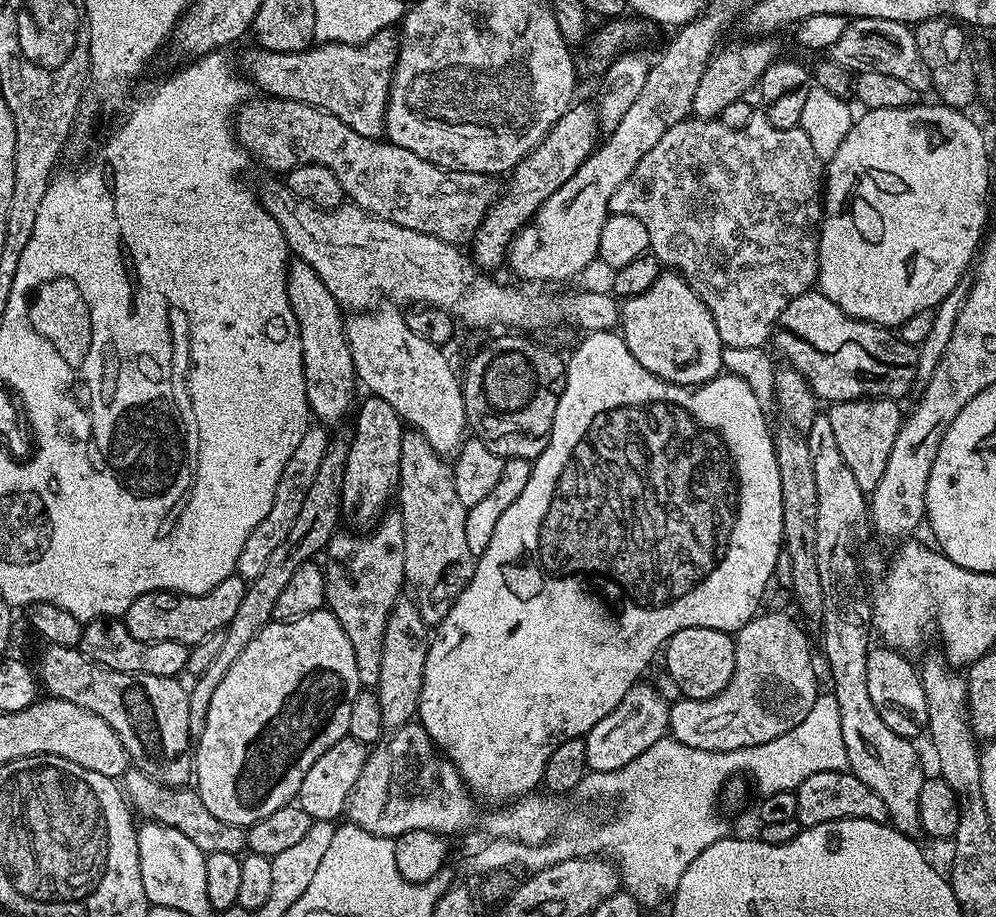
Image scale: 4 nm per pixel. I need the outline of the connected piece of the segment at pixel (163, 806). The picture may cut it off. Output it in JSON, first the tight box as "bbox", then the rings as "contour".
{"bbox":[122,767,247,856],"contour":[[[129,767],[122,777],[122,791],[129,805],[139,815],[141,812],[145,821],[170,826],[174,830],[186,834],[186,838],[190,838],[190,842],[194,842],[194,846],[198,846],[198,850],[202,850],[206,854],[225,852],[240,856],[247,849],[247,831],[233,824],[222,822],[222,818],[214,818],[214,814],[210,814],[210,810],[206,810],[206,802],[202,802],[199,792],[191,787],[167,788],[154,782],[154,778],[150,778],[150,774],[142,774],[142,770]]]}

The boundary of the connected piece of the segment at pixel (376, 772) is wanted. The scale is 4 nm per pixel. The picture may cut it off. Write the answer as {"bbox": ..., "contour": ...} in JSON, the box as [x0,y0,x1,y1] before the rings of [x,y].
{"bbox":[347,722,477,838],"contour":[[[419,722],[403,724],[401,728],[395,729],[391,736],[392,740],[381,739],[380,743],[369,751],[366,766],[362,766],[362,774],[358,774],[358,782],[354,782],[354,790],[348,799],[347,819],[362,826],[367,832],[389,838],[412,830],[436,832],[445,838],[452,838],[455,832],[466,831],[476,820],[477,801],[460,777],[460,771],[437,749],[430,734],[426,734]]]}

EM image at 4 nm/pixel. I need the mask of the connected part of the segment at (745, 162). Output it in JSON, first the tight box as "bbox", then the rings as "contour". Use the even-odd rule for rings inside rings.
{"bbox":[609,114,826,348],"contour":[[[753,114],[750,122],[742,126],[742,130],[730,130],[730,126],[722,126],[718,118],[689,118],[670,126],[662,139],[655,144],[634,166],[634,174],[614,190],[614,198],[610,198],[609,213],[617,216],[633,216],[646,226],[648,247],[651,255],[660,261],[665,269],[678,272],[694,290],[694,294],[710,310],[714,318],[714,326],[718,326],[718,334],[724,347],[758,347],[763,348],[769,343],[774,329],[777,327],[781,314],[788,303],[816,284],[818,274],[818,246],[820,245],[820,222],[824,218],[824,202],[822,193],[826,187],[826,168],[814,154],[814,146],[810,146],[810,138],[799,126],[779,128],[774,126],[763,114]]]}

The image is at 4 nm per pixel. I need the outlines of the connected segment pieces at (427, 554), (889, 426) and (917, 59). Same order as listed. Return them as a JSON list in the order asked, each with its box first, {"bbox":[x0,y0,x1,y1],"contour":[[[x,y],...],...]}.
[{"bbox":[398,430,477,626],"contour":[[[415,430],[405,431],[402,438],[402,454],[400,455],[400,483],[398,485],[398,511],[404,527],[404,579],[407,587],[412,587],[411,599],[415,600],[422,618],[430,626],[438,626],[450,614],[450,606],[462,594],[462,590],[474,578],[477,557],[470,554],[466,543],[467,508],[462,506],[458,498],[458,490],[454,490],[454,474],[452,464],[443,456],[439,456],[430,446],[424,435]]]},{"bbox":[826,398,902,494],"contour":[[[865,398],[833,403],[827,409],[826,415],[834,430],[834,442],[838,442],[838,450],[842,450],[846,466],[850,466],[854,479],[865,494],[870,494],[878,482],[882,482],[886,462],[890,462],[890,450],[894,450],[894,438],[898,438],[902,423],[899,406],[895,399]]]},{"bbox":[830,18,932,94],"contour":[[[882,18],[849,19],[842,38],[838,38],[830,50],[830,58],[852,74],[890,74],[890,78],[898,78],[901,82],[914,86],[918,94],[924,94],[924,91],[927,93],[932,87],[930,74],[922,62],[922,56],[918,54],[913,29],[902,22],[890,22]]]}]

